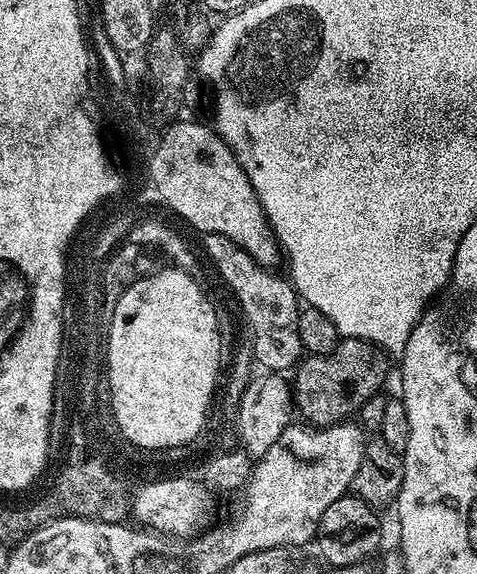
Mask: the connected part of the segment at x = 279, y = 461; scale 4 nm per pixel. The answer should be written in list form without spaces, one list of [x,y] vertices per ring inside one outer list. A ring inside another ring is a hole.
[[[354,421],[318,428],[310,424],[287,426],[281,432],[281,440],[254,463],[251,479],[242,491],[243,507],[235,522],[227,522],[214,531],[215,546],[223,554],[245,556],[265,548],[296,548],[310,538],[312,541],[329,504],[352,489],[364,456],[365,434]]]

